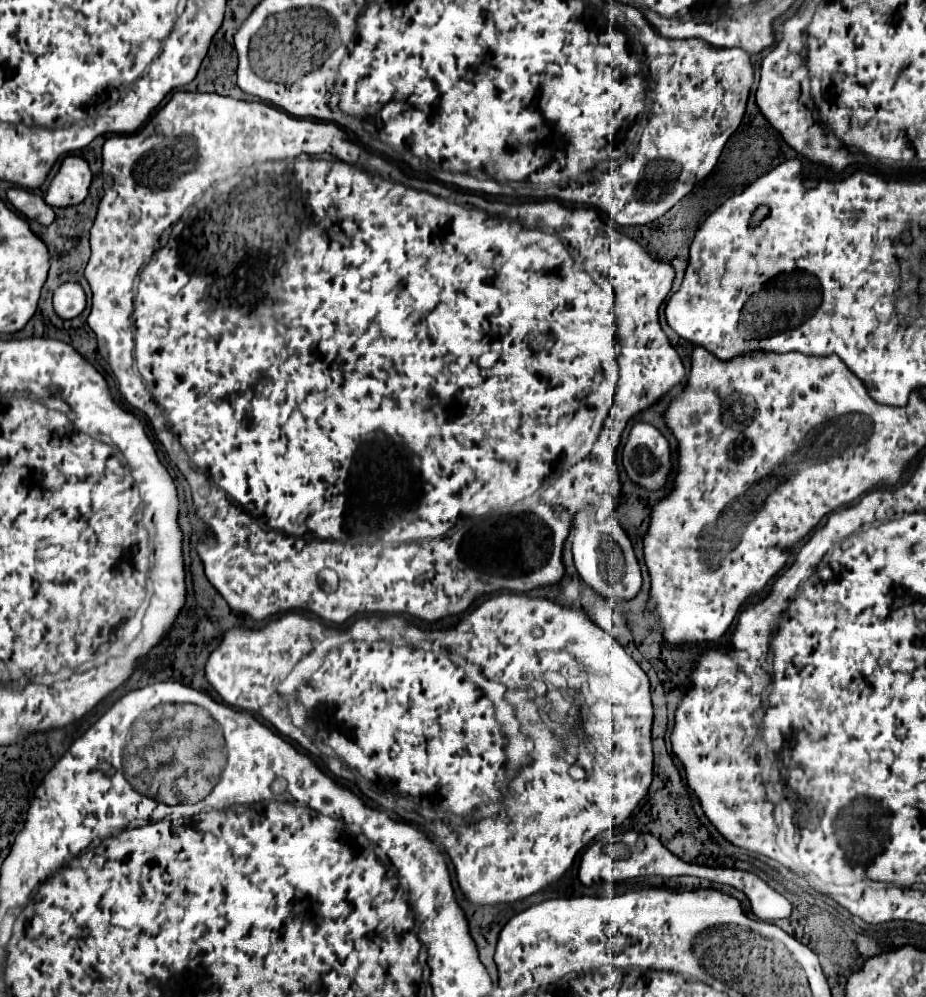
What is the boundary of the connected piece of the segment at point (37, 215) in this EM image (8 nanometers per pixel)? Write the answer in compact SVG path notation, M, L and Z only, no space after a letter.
M11 187L7 191L7 199L9 199L9 203L17 211L21 211L23 215L27 215L29 219L39 221L41 225L49 225L55 219L53 209L45 203L45 199L39 197L39 195L35 195L35 193L31 193L31 191L27 191L27 189Z

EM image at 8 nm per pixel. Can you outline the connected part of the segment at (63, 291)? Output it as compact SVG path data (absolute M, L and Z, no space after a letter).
M67 281L55 289L53 307L61 319L75 319L85 309L85 291L77 281Z

